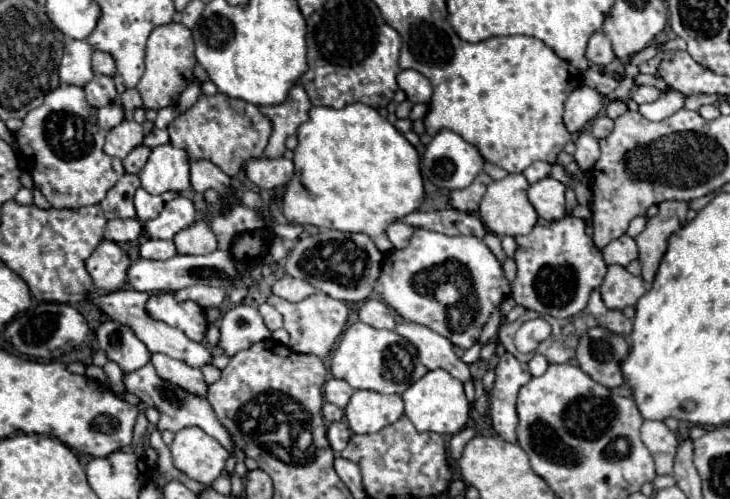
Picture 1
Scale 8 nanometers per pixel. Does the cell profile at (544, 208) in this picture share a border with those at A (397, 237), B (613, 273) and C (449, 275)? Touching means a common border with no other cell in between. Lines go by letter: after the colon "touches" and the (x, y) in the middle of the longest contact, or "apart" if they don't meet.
A: apart
B: apart
C: apart

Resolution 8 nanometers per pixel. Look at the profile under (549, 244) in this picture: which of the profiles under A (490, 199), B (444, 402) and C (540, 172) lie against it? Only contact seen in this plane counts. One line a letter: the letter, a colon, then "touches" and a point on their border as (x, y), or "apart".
A: touches (525, 234)
B: apart
C: apart

